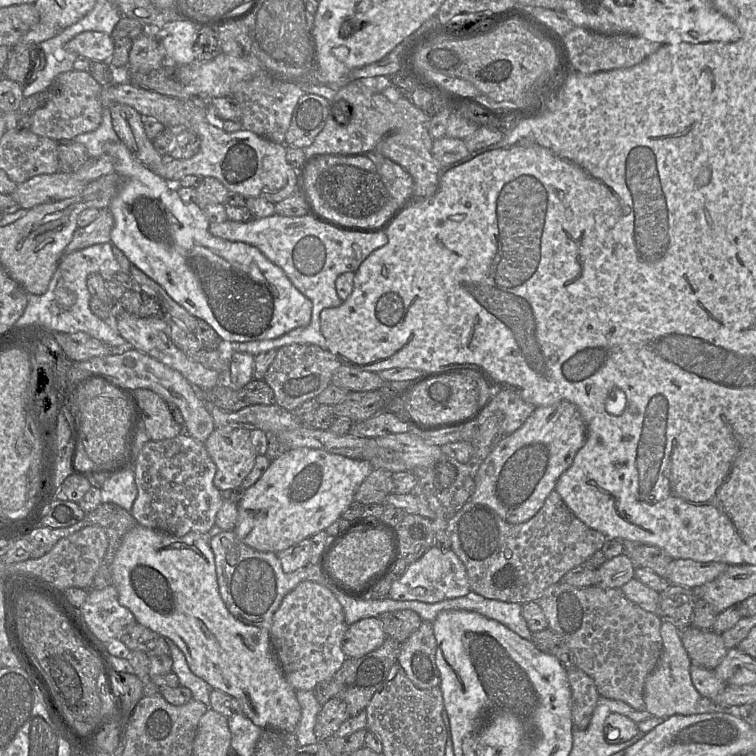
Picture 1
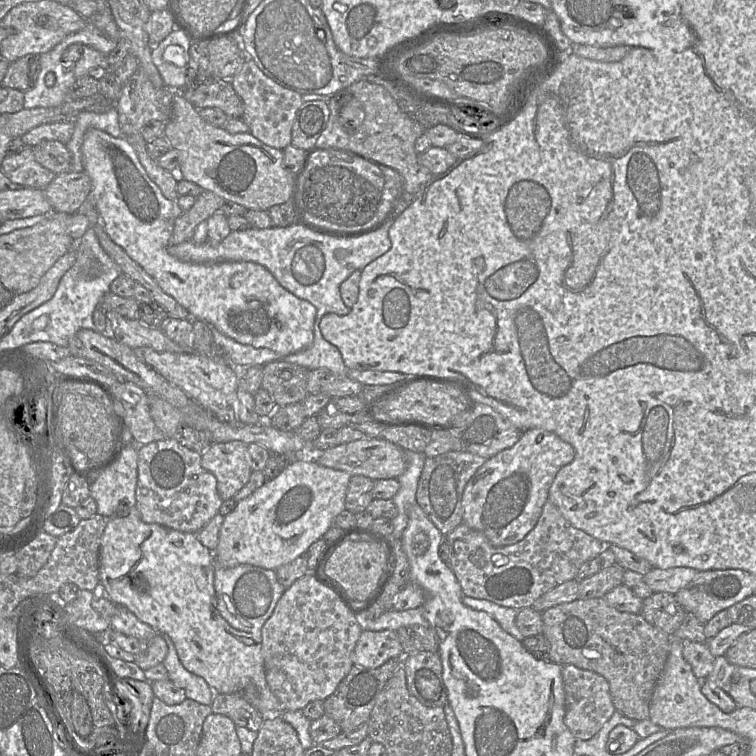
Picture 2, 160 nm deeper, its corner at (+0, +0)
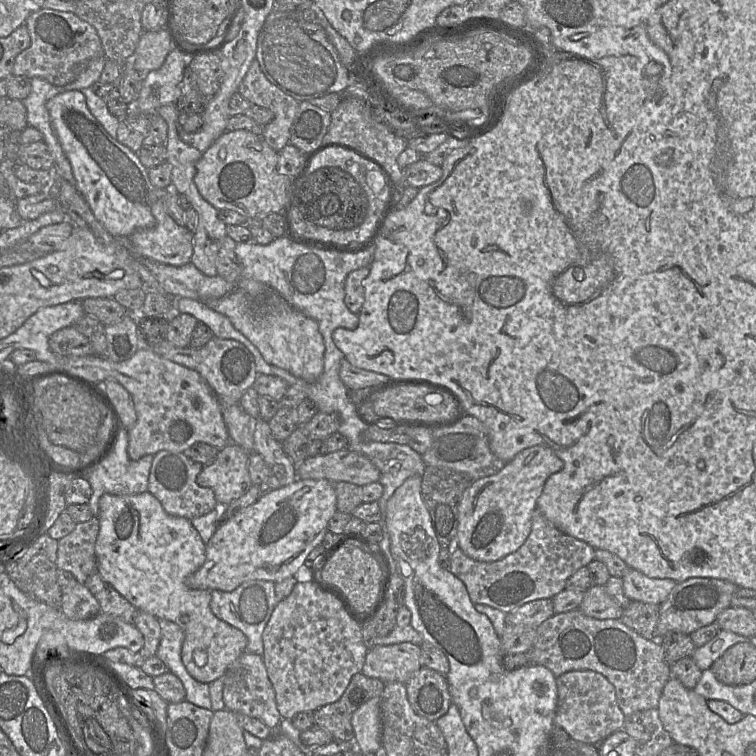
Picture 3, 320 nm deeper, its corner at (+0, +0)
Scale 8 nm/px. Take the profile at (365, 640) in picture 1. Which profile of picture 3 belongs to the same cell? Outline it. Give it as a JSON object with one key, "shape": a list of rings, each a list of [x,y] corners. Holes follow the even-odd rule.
{"shape":[[[411,642],[375,645],[368,650],[361,673],[385,683],[406,682],[422,667],[421,649]]]}

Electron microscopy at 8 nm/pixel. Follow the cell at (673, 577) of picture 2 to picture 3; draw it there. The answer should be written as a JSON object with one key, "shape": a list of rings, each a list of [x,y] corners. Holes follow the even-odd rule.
{"shape":[[[632,568],[621,578],[624,593],[631,601],[657,605],[667,599],[677,584],[669,578],[650,578]]]}

